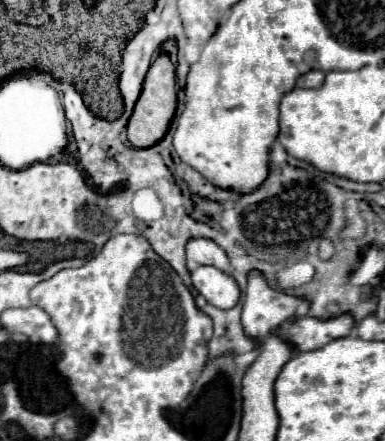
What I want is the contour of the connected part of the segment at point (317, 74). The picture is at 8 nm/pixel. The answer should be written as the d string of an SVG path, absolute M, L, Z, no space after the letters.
M311 70L307 74L303 74L299 80L297 80L297 86L299 88L319 88L325 80L325 72L323 70Z

